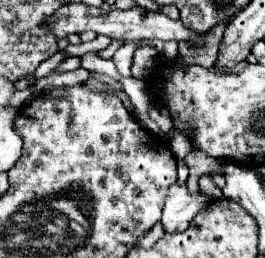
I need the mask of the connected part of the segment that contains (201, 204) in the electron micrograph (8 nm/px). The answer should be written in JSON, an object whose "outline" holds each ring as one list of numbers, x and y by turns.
{"outline":[[172,184,170,192,164,202,162,224,166,232,184,232,192,218,210,208,214,198,206,196,204,192,192,194,186,184]]}

